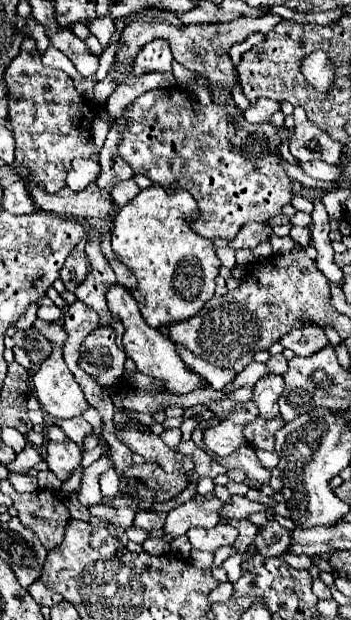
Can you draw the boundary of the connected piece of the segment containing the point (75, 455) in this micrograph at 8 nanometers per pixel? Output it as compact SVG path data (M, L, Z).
M65 439L61 443L57 441L49 441L47 443L47 465L49 469L61 479L65 481L73 469L77 469L81 465L81 459L83 459L83 453L79 449L79 445L71 439Z

